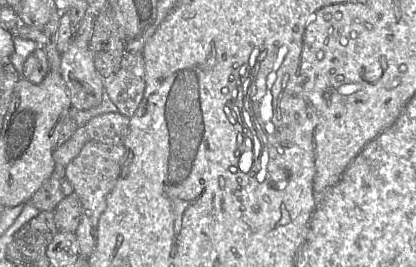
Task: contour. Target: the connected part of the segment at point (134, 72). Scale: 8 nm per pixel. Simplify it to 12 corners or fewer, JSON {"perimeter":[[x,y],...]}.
{"perimeter":[[125,51],[104,79],[119,112],[132,117],[145,91],[143,53]]}

